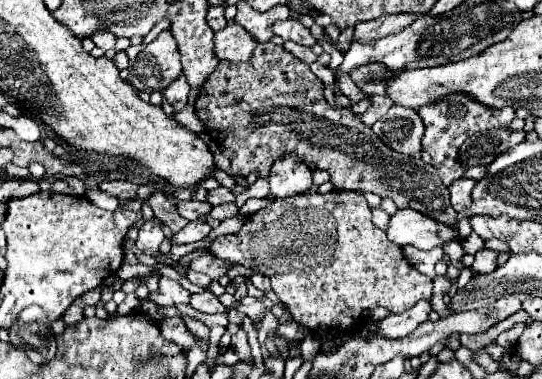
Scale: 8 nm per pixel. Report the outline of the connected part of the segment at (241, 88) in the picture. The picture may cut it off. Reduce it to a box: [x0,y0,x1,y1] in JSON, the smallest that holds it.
[195,42,457,226]

